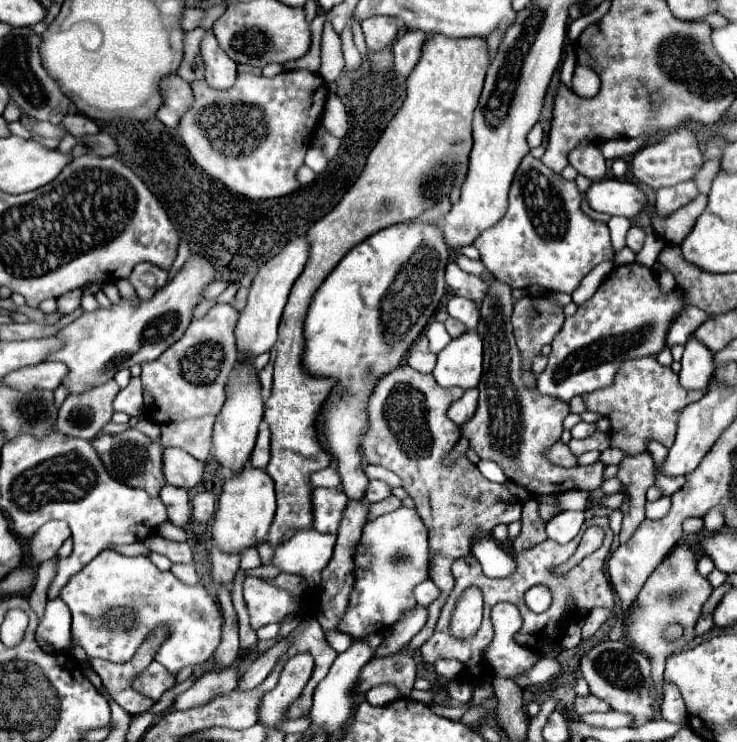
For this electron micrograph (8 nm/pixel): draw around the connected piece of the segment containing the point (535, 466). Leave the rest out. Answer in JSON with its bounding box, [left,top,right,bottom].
[461,278,603,496]

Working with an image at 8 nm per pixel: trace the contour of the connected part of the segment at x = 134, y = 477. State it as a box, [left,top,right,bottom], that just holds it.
[91,428,165,494]

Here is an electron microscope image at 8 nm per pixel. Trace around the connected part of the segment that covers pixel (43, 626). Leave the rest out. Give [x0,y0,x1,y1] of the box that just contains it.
[35,598,71,652]

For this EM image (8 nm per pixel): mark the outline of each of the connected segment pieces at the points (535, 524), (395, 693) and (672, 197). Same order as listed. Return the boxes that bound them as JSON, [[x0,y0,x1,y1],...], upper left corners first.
[[513,498,547,552],[365,686,401,706],[657,180,697,216]]

